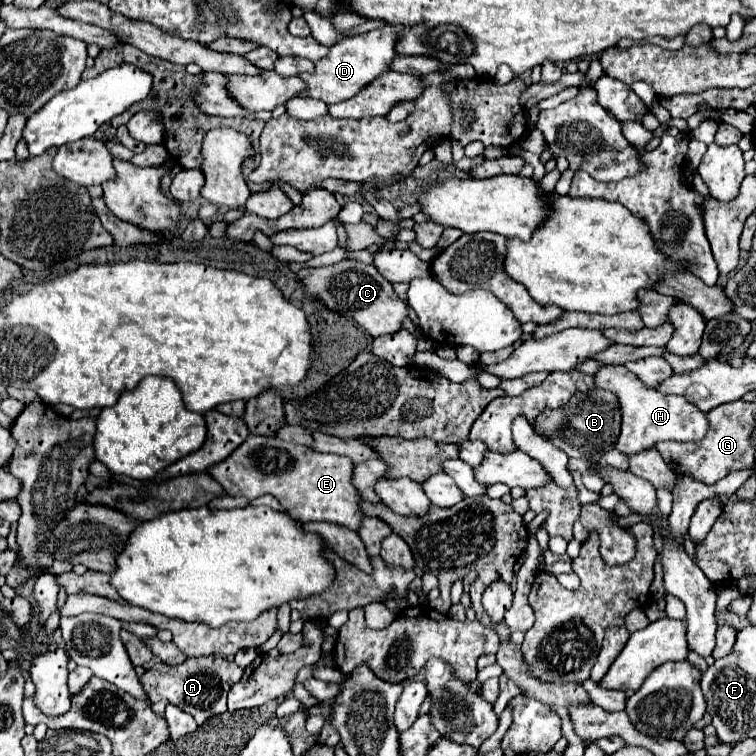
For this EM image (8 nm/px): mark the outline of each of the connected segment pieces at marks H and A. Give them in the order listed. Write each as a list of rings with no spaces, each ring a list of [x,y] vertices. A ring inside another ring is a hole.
[[[603,365],[595,373],[595,385],[601,389],[609,389],[617,395],[623,411],[623,425],[621,435],[617,439],[617,449],[623,455],[645,451],[647,447],[655,447],[655,443],[663,439],[673,441],[697,441],[703,439],[703,433],[707,433],[707,415],[699,413],[697,407],[691,407],[687,399],[679,395],[663,395],[645,383],[639,383],[631,371],[625,369],[625,365]]]
[[[197,657],[197,659],[187,659],[179,667],[167,667],[165,663],[155,663],[151,669],[147,669],[139,681],[143,683],[143,691],[149,695],[153,703],[165,699],[167,703],[181,707],[193,719],[197,725],[203,725],[209,717],[225,713],[227,711],[227,691],[233,683],[237,683],[243,675],[243,669],[233,661],[225,657]],[[205,661],[213,661],[213,675],[211,671],[205,669]]]

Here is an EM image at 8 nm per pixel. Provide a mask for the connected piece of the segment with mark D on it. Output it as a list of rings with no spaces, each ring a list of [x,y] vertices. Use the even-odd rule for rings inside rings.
[[[385,25],[381,29],[373,29],[361,35],[341,39],[329,49],[329,53],[323,59],[315,61],[313,73],[299,75],[305,83],[305,89],[299,93],[299,97],[319,99],[327,105],[339,103],[343,99],[351,99],[355,91],[361,91],[367,83],[371,83],[371,79],[387,71],[387,63],[391,61],[391,57],[395,57],[395,37],[397,37],[397,29]]]

